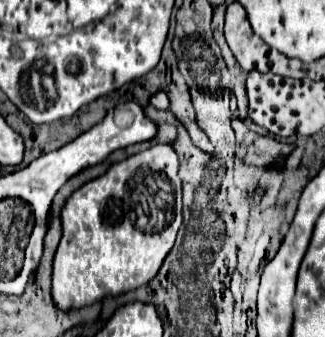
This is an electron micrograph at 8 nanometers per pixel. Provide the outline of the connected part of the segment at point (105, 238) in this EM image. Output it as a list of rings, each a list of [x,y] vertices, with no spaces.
[[[153,146],[73,192],[63,210],[63,238],[53,262],[53,300],[59,308],[81,308],[107,294],[149,284],[173,248],[183,224],[179,158],[173,146]]]

